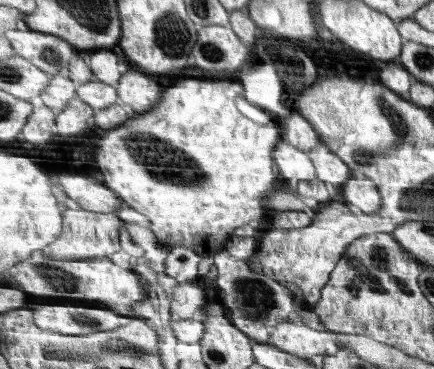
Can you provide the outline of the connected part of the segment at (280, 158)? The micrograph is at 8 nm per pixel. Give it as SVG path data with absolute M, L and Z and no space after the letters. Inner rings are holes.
M287 141L277 142L274 152L276 168L283 174L283 191L299 192L300 181L311 181L318 178L314 162L307 152L289 144Z

